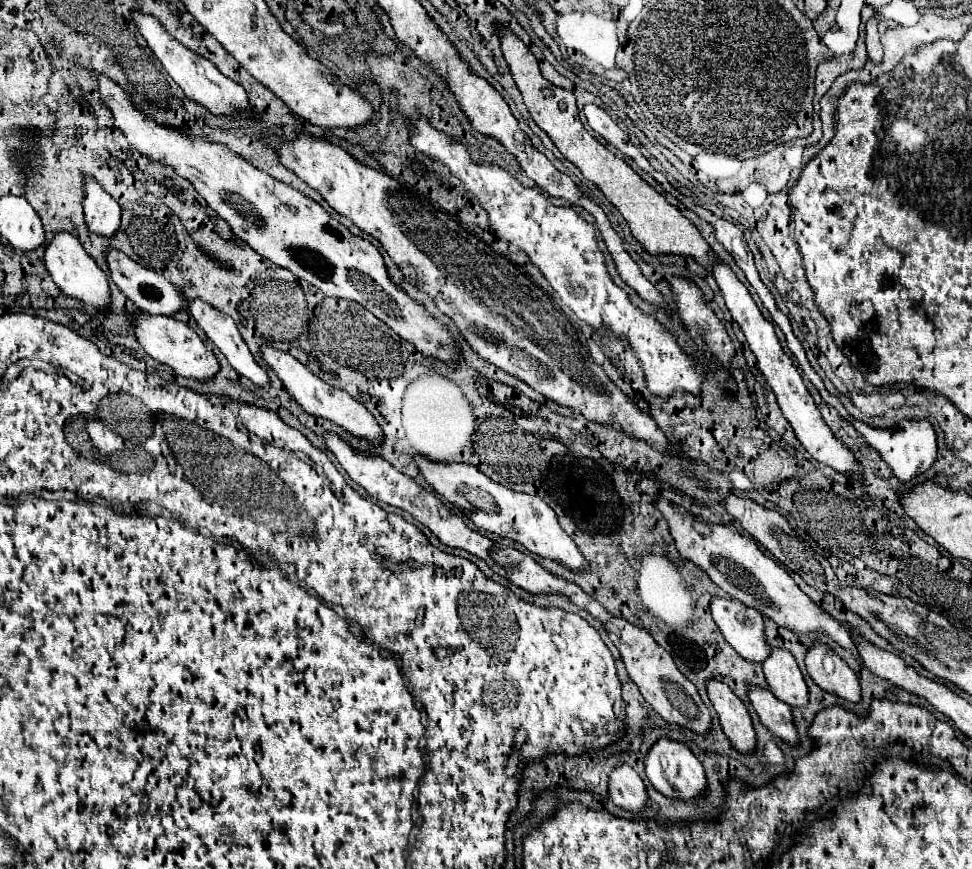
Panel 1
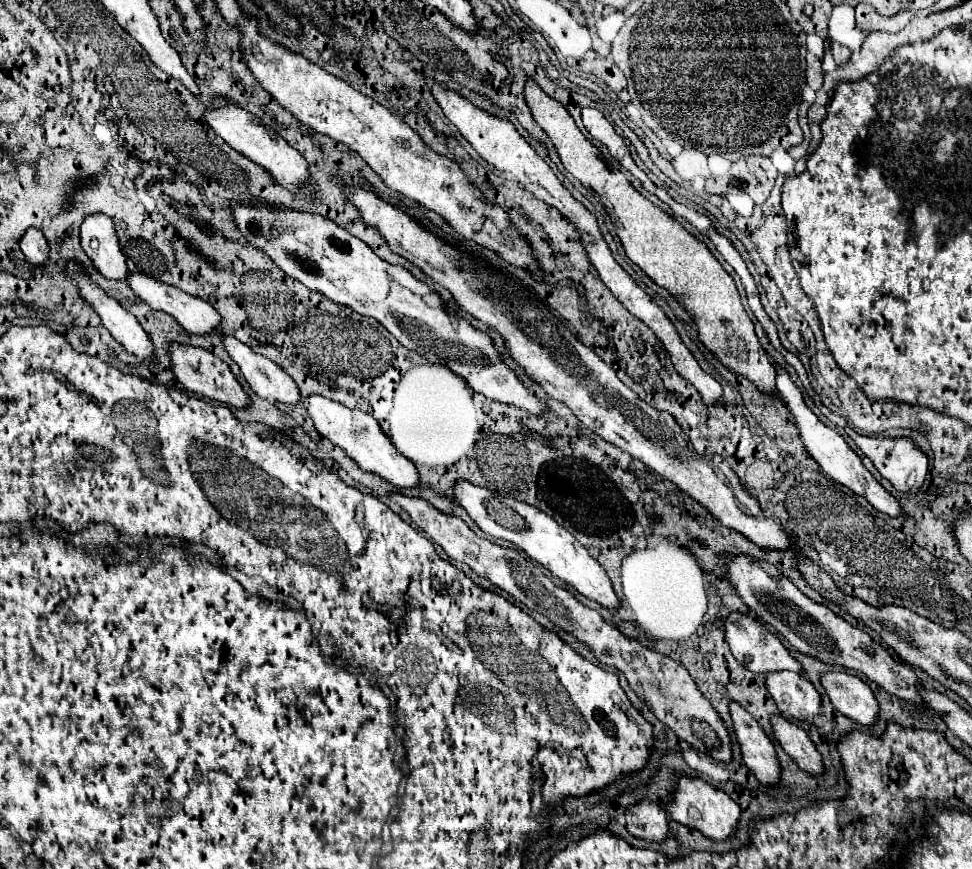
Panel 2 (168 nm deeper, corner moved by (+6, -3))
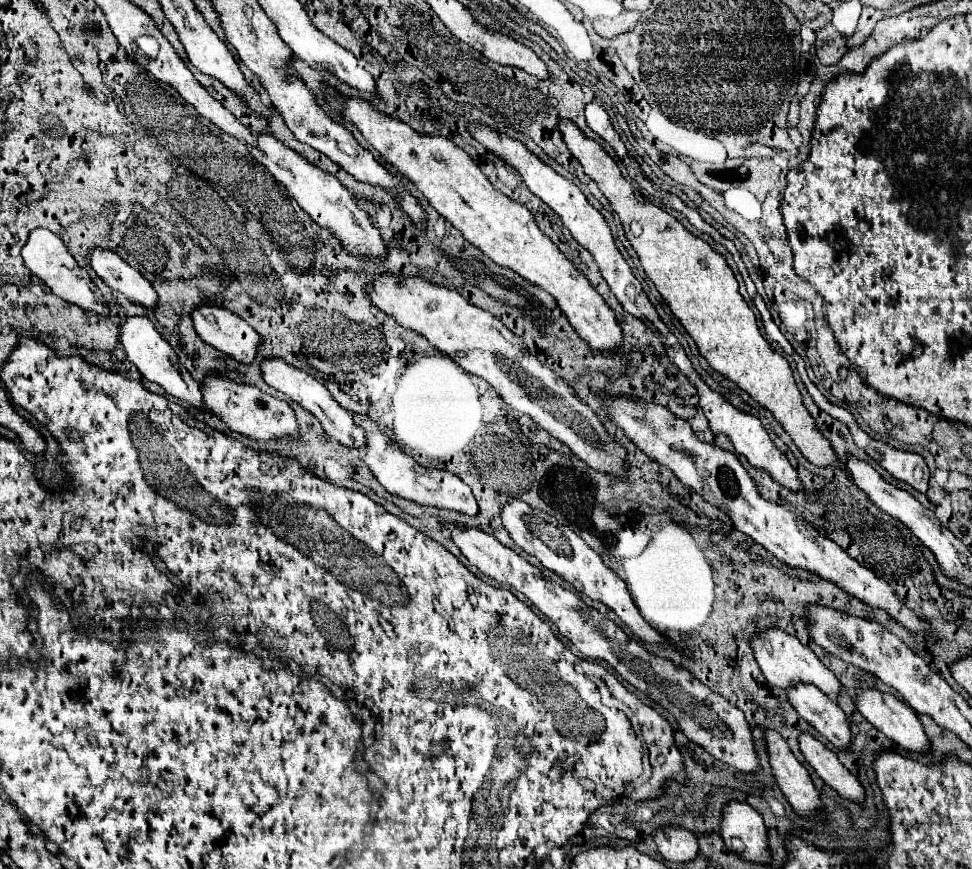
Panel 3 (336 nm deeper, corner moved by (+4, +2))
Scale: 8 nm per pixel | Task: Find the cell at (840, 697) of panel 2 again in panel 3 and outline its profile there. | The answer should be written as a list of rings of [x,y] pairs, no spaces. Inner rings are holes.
[[[858,689],[856,707],[878,731],[882,731],[888,739],[892,739],[900,747],[904,747],[908,751],[916,751],[916,753],[928,753],[932,749],[932,743],[918,719],[918,713],[906,701],[892,697],[888,693],[882,693],[878,689]]]

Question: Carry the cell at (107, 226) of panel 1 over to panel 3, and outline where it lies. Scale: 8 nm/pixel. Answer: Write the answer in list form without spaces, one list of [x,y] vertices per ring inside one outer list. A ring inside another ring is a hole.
[[[92,249],[90,265],[108,287],[120,291],[128,301],[146,307],[148,311],[154,311],[158,307],[158,293],[154,291],[152,283],[116,253]]]

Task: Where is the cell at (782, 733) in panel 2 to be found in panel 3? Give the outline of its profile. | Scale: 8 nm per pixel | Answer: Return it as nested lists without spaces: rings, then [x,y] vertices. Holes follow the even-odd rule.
[[[810,733],[800,735],[800,749],[808,763],[816,769],[820,779],[830,785],[838,795],[842,795],[848,801],[854,801],[858,805],[864,803],[864,787],[858,781],[854,773],[850,773],[836,757],[834,751],[824,747],[818,739],[814,739]]]

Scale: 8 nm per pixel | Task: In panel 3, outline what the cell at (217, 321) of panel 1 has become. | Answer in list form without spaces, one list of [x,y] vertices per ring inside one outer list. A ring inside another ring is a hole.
[[[266,359],[262,361],[262,377],[264,381],[274,387],[276,391],[284,393],[288,399],[292,399],[294,403],[302,405],[306,411],[310,411],[322,425],[322,429],[334,437],[338,443],[342,443],[348,449],[360,449],[366,447],[366,433],[362,433],[362,427],[356,425],[354,421],[354,413],[346,411],[344,407],[340,407],[340,403],[330,395],[330,391],[326,389],[326,385],[322,385],[320,381],[316,381],[312,375],[284,363],[282,359]]]

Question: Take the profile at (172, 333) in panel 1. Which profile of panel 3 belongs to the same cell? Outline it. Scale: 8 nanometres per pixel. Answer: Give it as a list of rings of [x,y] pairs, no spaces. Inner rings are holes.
[[[210,375],[202,383],[202,395],[210,411],[214,411],[234,433],[246,435],[254,441],[270,441],[284,437],[298,437],[298,421],[292,407],[278,397],[262,393],[254,385],[240,385],[222,375]]]

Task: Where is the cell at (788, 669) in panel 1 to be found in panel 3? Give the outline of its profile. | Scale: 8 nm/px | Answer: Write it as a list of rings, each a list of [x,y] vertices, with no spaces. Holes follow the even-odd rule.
[[[796,685],[794,689],[788,689],[786,695],[800,717],[806,719],[818,733],[822,733],[836,749],[850,749],[850,723],[838,703],[820,693],[820,689],[816,689],[814,685]]]

